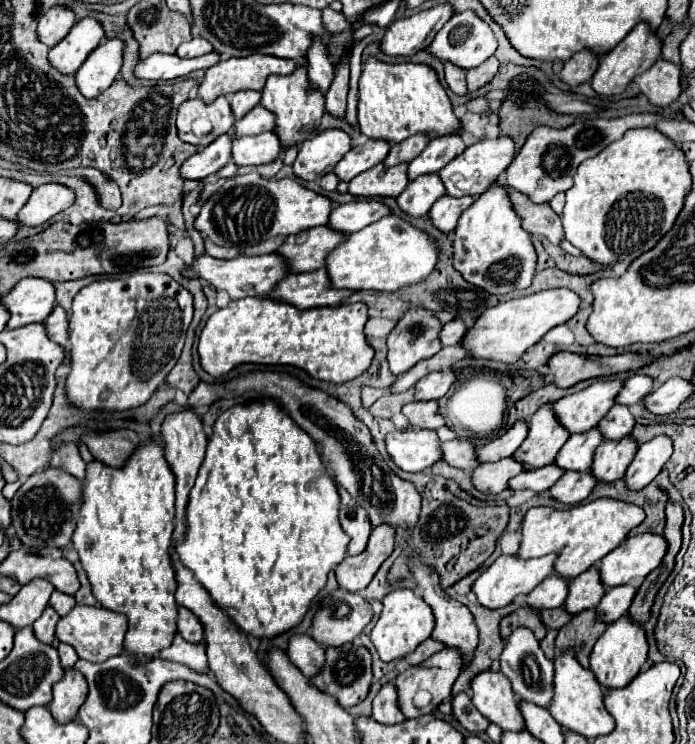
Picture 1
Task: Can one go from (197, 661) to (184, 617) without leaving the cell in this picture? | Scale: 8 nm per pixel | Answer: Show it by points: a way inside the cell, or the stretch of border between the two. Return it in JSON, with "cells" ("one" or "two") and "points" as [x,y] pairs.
{"cells":"two","points":[[177,633],[179,633],[182,636],[182,639],[185,639],[187,642],[195,644],[204,643]]}

